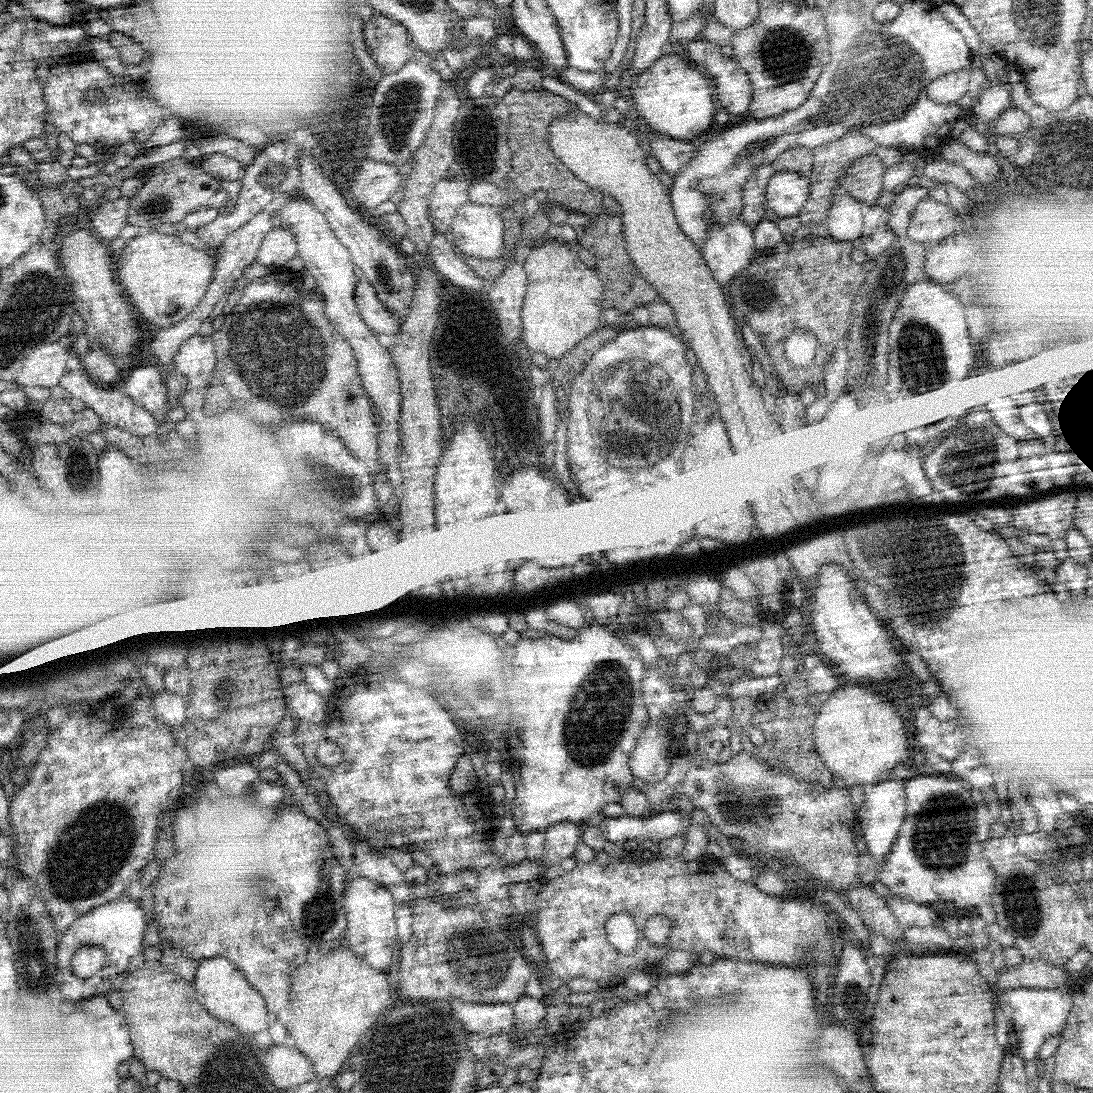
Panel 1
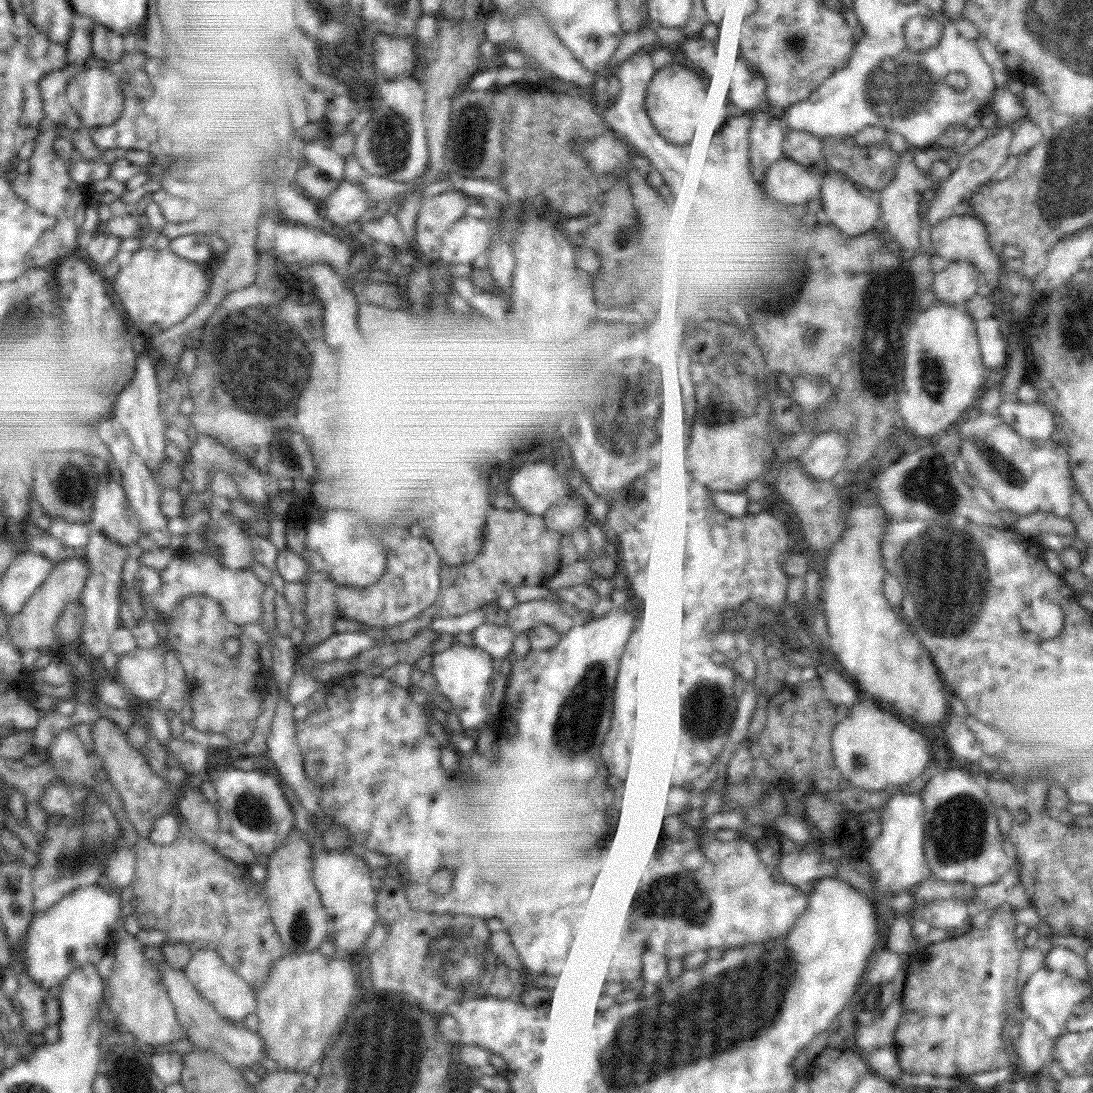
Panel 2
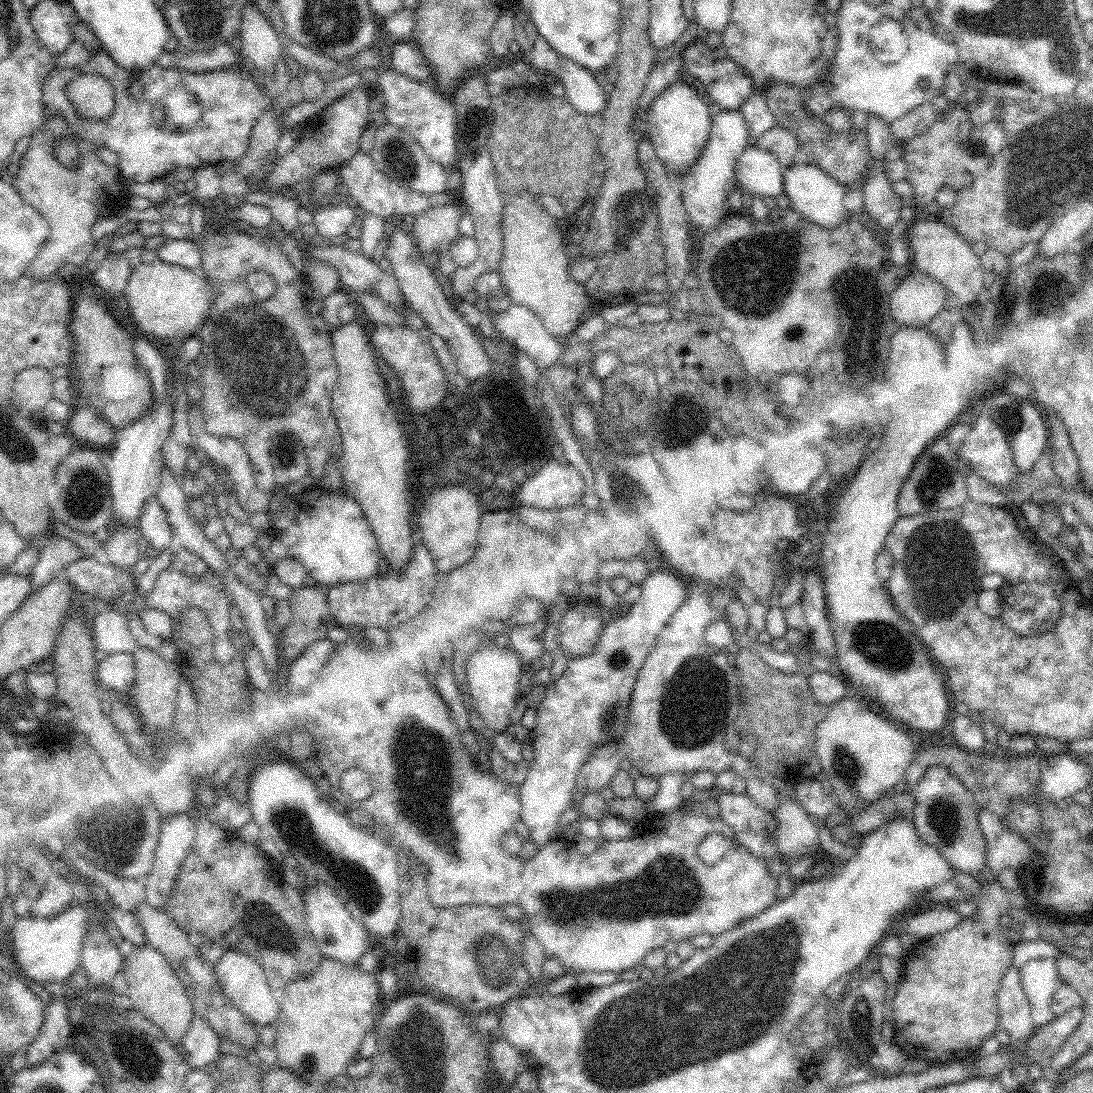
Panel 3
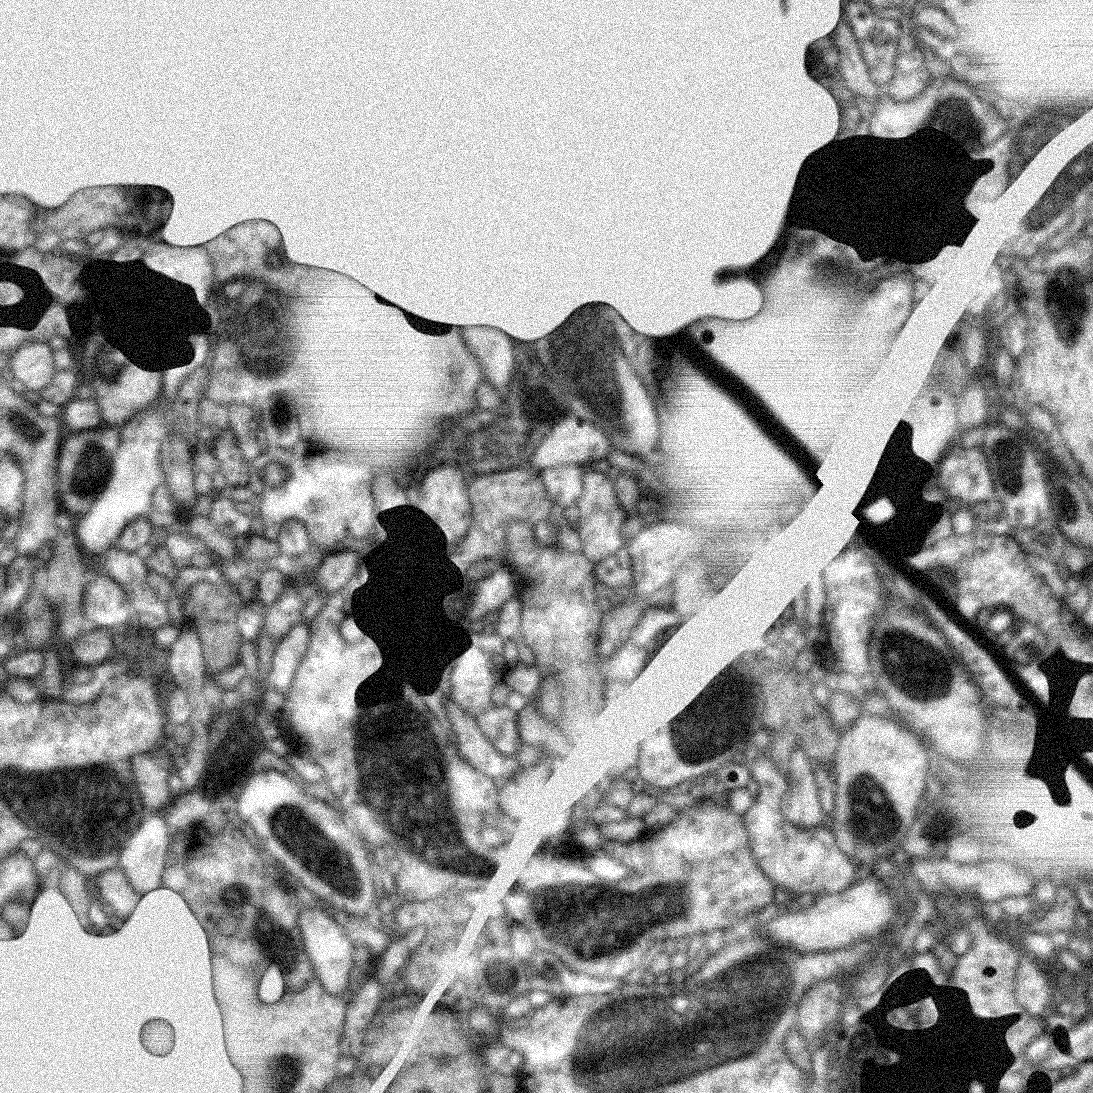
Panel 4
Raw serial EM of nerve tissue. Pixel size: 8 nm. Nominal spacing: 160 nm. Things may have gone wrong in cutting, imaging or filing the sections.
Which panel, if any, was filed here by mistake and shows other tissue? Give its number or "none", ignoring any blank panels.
none

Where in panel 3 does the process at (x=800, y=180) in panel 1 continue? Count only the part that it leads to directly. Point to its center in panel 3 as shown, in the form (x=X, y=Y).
(x=758, y=173)

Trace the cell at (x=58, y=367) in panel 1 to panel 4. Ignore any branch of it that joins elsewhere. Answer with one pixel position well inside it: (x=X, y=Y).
(x=34, y=363)

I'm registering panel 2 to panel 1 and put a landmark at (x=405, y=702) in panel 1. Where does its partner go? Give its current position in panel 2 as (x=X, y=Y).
(x=396, y=718)

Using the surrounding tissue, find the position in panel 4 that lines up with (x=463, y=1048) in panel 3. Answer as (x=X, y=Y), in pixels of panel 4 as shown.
(x=456, y=1055)

